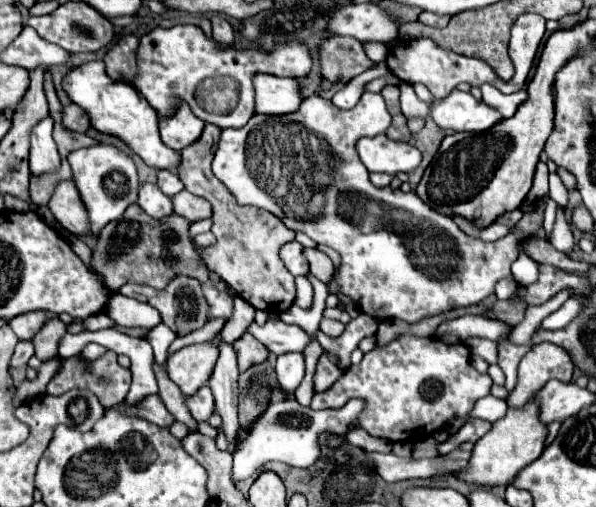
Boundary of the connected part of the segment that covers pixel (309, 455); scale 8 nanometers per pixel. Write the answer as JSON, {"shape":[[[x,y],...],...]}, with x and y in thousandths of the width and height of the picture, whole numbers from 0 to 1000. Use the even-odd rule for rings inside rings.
{"shape":[[[483,785],[477,793],[463,793],[453,797],[450,809],[436,821],[436,828],[423,840],[419,856],[403,856],[399,868],[399,888],[393,892],[393,923],[389,923],[389,939],[393,951],[399,947],[413,947],[423,935],[430,935],[446,911],[453,907],[466,907],[477,911],[483,919],[497,919],[497,923],[520,923],[534,899],[537,899],[537,880],[534,880],[534,856],[537,852],[567,852],[567,856],[581,856],[581,868],[614,892],[654,892],[658,876],[651,868],[631,868],[624,860],[614,860],[614,852],[607,844],[587,848],[587,836],[594,836],[601,813],[611,805],[607,789],[587,789],[577,805],[570,809],[540,809],[540,813],[527,813],[513,801],[503,801],[497,789]],[[480,821],[500,824],[497,840],[487,840],[480,832],[473,832]]]}

